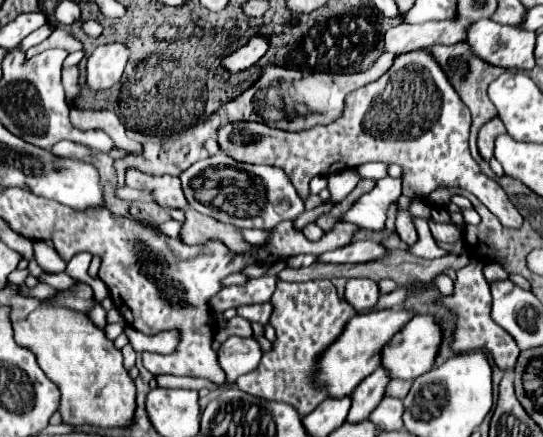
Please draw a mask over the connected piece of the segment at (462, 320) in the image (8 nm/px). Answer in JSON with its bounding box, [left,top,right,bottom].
[438,261,520,371]

